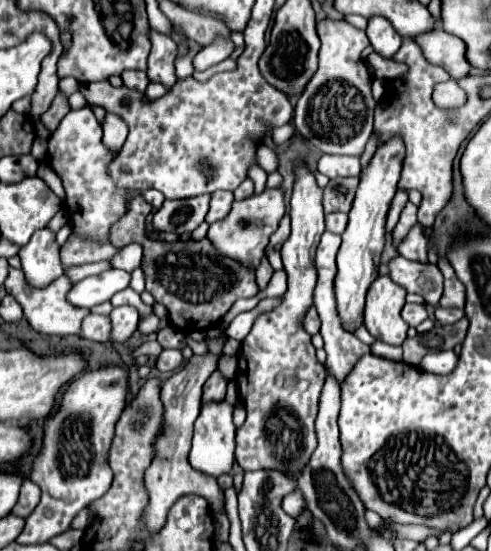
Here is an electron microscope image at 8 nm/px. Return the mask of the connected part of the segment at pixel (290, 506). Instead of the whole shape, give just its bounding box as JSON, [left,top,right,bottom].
[282,490,306,518]

